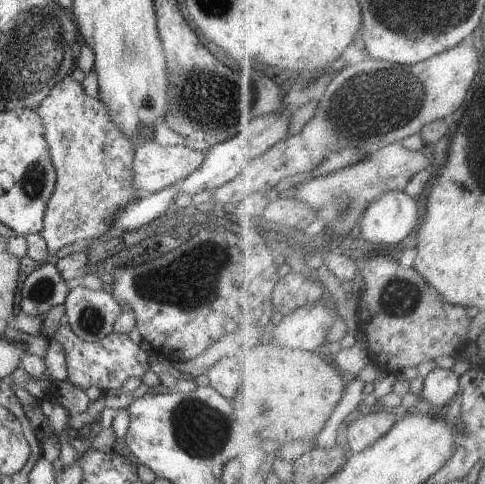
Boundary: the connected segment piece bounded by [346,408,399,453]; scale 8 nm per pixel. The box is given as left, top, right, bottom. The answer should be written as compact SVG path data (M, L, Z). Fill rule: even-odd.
M373 412L356 419L346 431L354 452L360 452L376 444L397 424L398 416L391 412Z

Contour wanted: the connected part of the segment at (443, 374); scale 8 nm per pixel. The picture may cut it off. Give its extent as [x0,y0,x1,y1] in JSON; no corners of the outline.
[424,369,463,410]

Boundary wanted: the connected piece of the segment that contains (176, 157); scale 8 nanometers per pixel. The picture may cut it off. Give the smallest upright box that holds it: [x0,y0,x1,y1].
[133,141,208,198]

